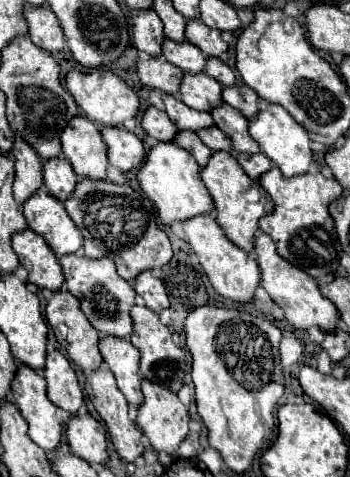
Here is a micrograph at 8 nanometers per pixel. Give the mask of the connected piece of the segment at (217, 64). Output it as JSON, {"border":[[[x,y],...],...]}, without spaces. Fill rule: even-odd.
{"border":[[[208,57],[206,59],[206,73],[210,77],[214,77],[216,81],[220,81],[222,85],[236,85],[234,71],[224,61],[220,61],[218,57]]]}

